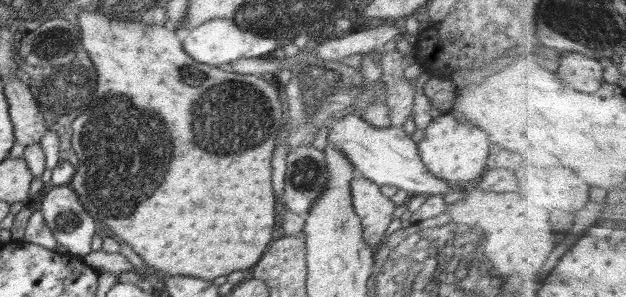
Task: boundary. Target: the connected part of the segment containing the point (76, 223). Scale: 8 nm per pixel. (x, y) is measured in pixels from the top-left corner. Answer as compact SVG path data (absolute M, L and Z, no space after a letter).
M54 185L49 190L44 190L45 196L40 204L45 224L51 229L52 235L67 252L72 255L84 257L92 251L92 238L95 228L99 225L79 202L77 193L68 185Z

